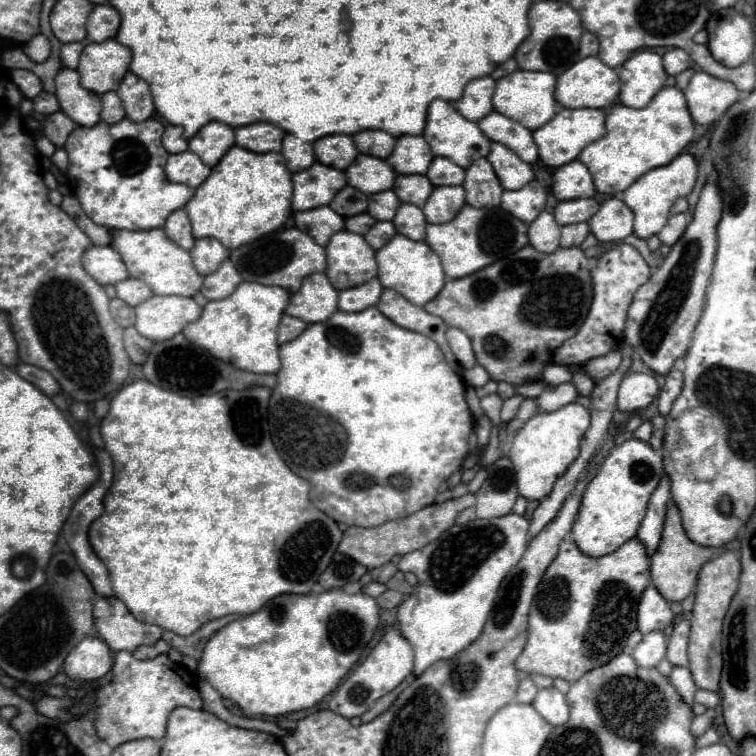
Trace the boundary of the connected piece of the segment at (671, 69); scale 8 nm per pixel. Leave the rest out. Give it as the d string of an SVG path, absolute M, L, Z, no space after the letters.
M668 49L664 53L664 69L668 75L678 75L690 67L690 57L684 49Z

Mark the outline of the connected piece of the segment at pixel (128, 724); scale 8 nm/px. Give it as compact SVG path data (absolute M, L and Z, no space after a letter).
M130 651L116 653L112 667L112 681L98 689L98 715L96 715L96 733L110 747L134 739L162 739L166 719L172 709L186 705L192 709L202 709L200 693L194 689L194 681L186 669L174 665L168 655L158 655L156 659L138 661Z

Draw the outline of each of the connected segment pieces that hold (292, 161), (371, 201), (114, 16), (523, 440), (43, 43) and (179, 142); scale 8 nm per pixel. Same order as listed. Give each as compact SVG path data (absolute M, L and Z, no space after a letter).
M286 135L282 143L282 155L286 159L286 165L292 173L308 169L316 159L314 159L314 149L312 143L300 141L296 135Z
M382 191L368 197L368 213L378 221L392 221L400 207L400 199L394 191Z
M96 5L94 11L88 17L86 29L90 43L100 43L106 39L112 39L118 33L120 27L120 15L112 5Z
M568 403L550 413L536 413L532 415L514 435L510 445L510 461L518 493L526 499L540 501L544 499L558 477L566 473L570 463L576 461L580 453L580 441L590 427L590 413L580 403Z
M36 35L24 45L24 51L26 51L26 55L30 59L42 63L42 61L46 61L50 57L50 41L44 35Z
M166 125L162 143L168 153L182 153L188 149L188 141L182 137L182 127L174 127L174 125Z

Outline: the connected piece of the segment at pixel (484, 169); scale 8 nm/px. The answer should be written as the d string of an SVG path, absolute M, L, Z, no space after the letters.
M476 159L466 169L464 191L466 191L466 203L472 207L498 207L500 205L502 187L488 159Z

